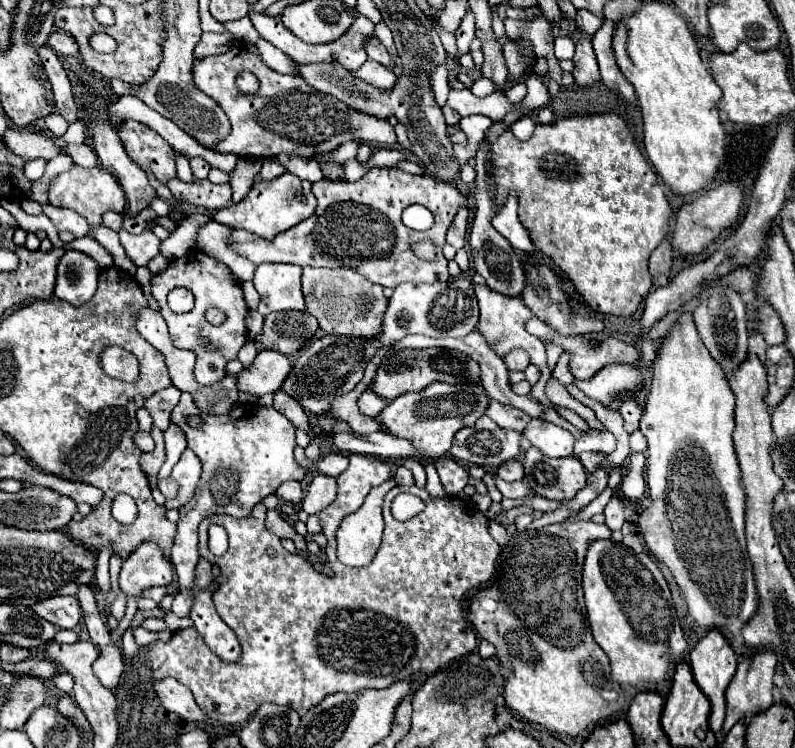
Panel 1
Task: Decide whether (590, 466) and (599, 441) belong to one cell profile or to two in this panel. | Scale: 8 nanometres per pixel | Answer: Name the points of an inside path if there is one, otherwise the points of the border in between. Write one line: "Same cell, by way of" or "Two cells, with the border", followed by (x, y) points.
Two cells, with the border (578, 457), (583, 452), (586, 451), (605, 453), (606, 455)

